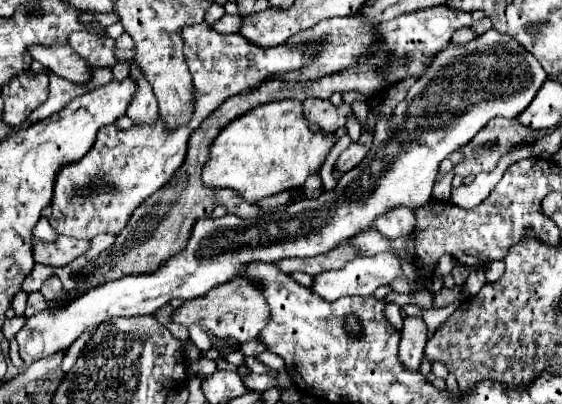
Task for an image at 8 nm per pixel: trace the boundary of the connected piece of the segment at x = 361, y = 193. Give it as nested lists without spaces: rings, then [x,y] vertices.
[[[488,30],[486,34],[474,38],[466,46],[448,44],[442,52],[436,54],[428,70],[414,82],[404,102],[400,102],[392,116],[378,118],[376,134],[368,156],[350,172],[346,172],[338,180],[338,188],[334,192],[324,192],[314,200],[300,198],[288,204],[286,210],[278,210],[274,214],[258,216],[254,220],[242,220],[234,214],[226,214],[224,218],[212,220],[204,218],[198,220],[192,228],[192,236],[186,248],[172,256],[158,272],[154,274],[140,274],[140,276],[124,276],[114,282],[106,282],[84,296],[72,300],[66,308],[54,306],[48,308],[32,318],[26,320],[26,326],[16,334],[16,342],[20,346],[20,358],[24,364],[38,362],[46,356],[56,354],[58,350],[66,350],[74,344],[74,340],[94,324],[110,322],[114,318],[130,318],[130,316],[146,316],[168,304],[172,298],[192,300],[198,296],[208,294],[218,284],[230,282],[248,262],[262,260],[262,262],[276,262],[282,258],[310,258],[316,254],[324,254],[350,236],[368,230],[368,226],[376,220],[378,214],[384,214],[392,208],[406,206],[410,210],[426,206],[428,198],[432,196],[432,186],[436,184],[438,170],[442,160],[456,152],[458,148],[466,146],[486,124],[496,116],[516,118],[528,104],[534,100],[540,86],[546,82],[544,68],[532,54],[528,54],[514,38],[508,34],[498,34],[496,30]]]

